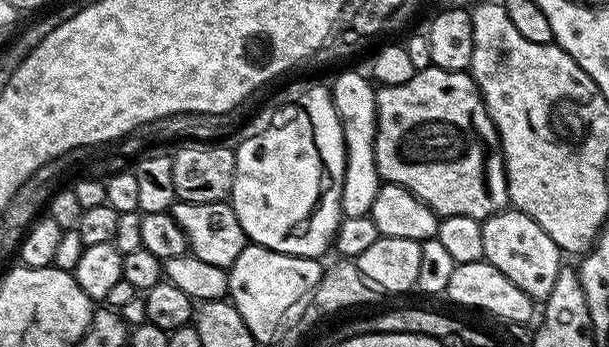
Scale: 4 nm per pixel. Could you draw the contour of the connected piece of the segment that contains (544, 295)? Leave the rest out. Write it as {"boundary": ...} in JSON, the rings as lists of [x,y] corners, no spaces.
{"boundary":[[[515,210],[494,214],[482,223],[482,250],[488,264],[494,266],[494,270],[502,270],[533,302],[547,300],[562,267],[562,253],[554,238],[550,238],[534,218]]]}

